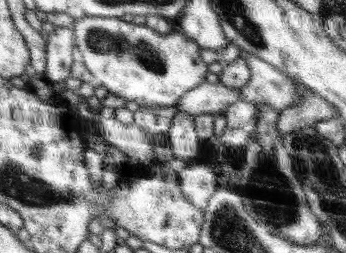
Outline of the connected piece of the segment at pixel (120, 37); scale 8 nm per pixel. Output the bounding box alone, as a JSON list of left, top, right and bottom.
[72,16,208,107]

